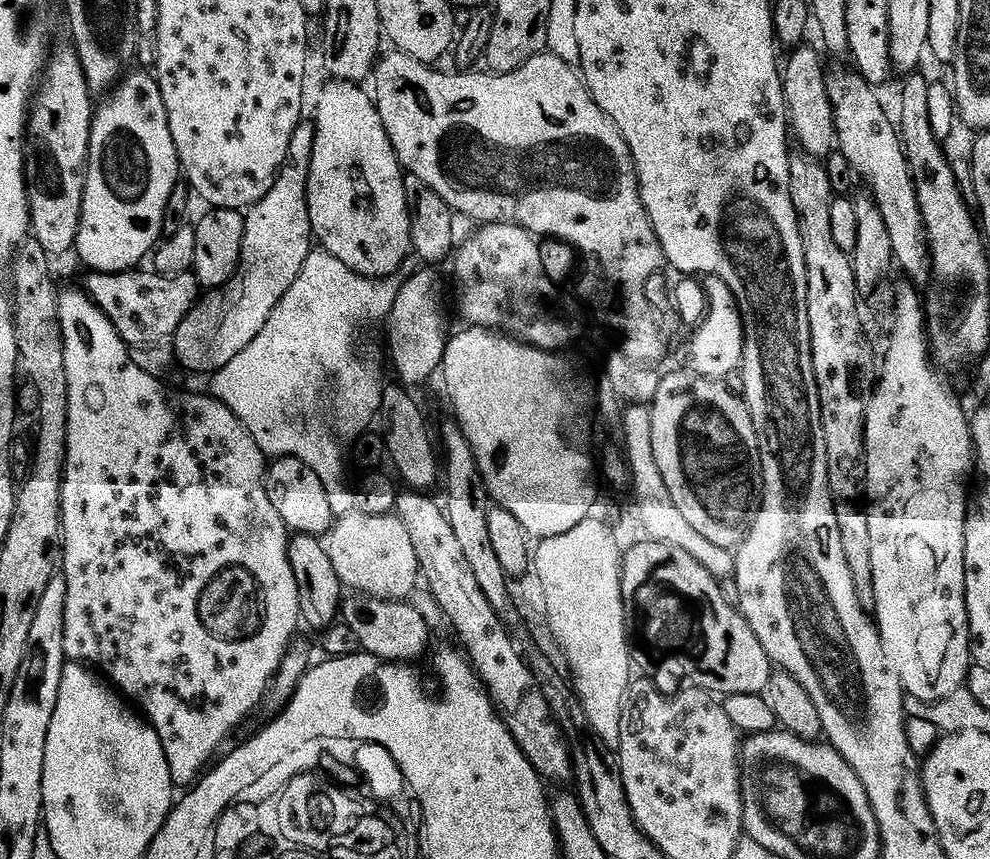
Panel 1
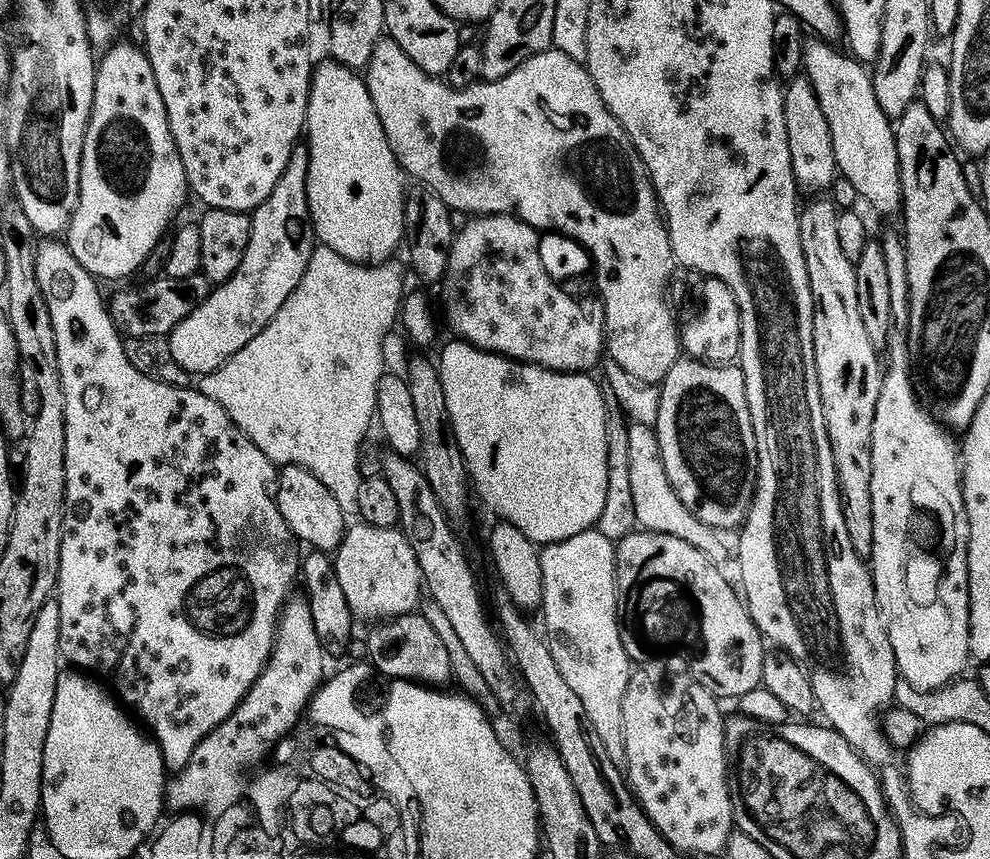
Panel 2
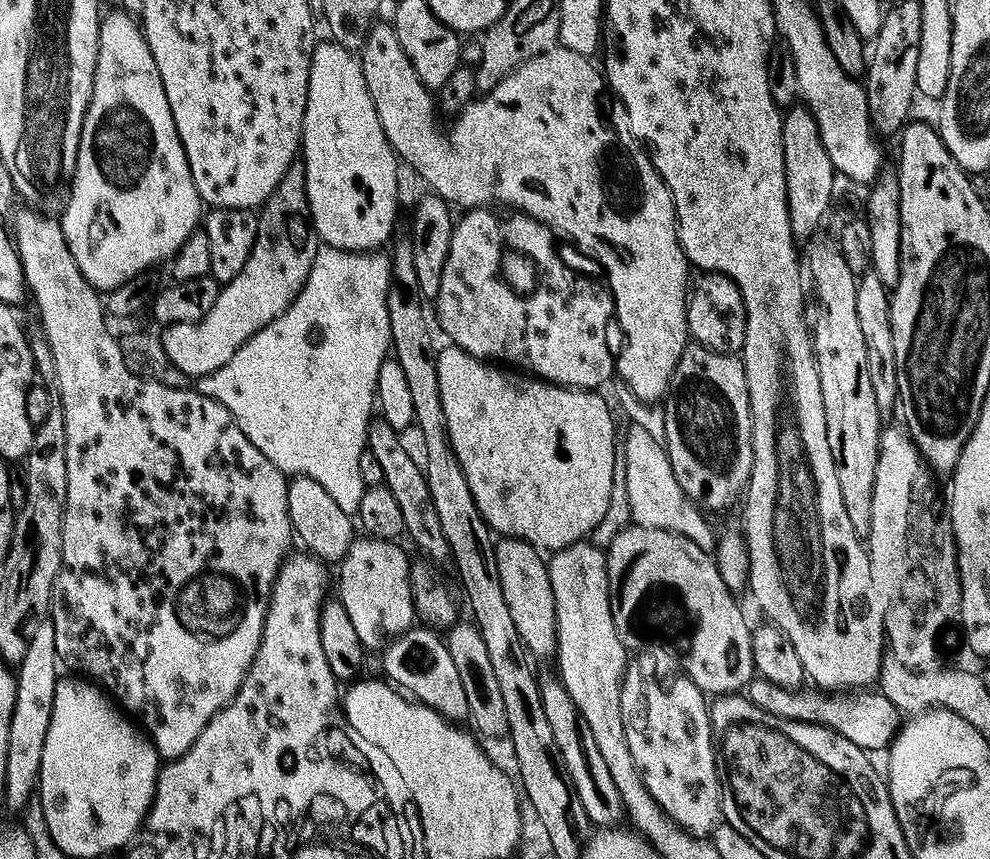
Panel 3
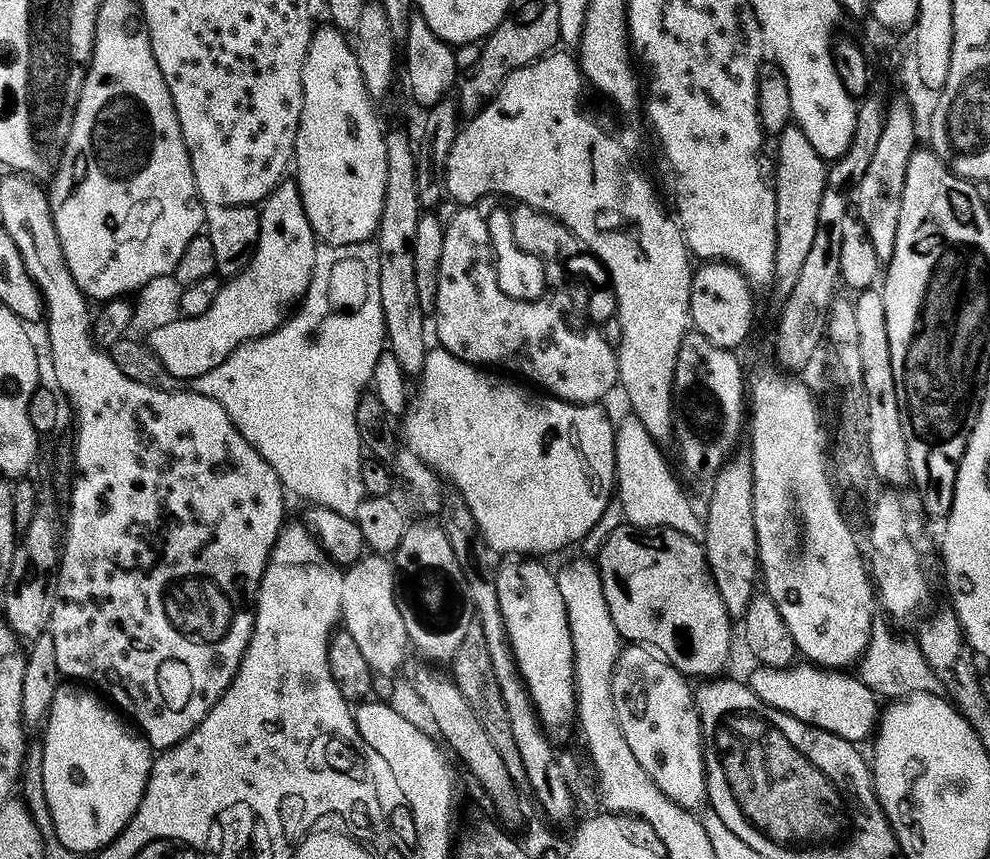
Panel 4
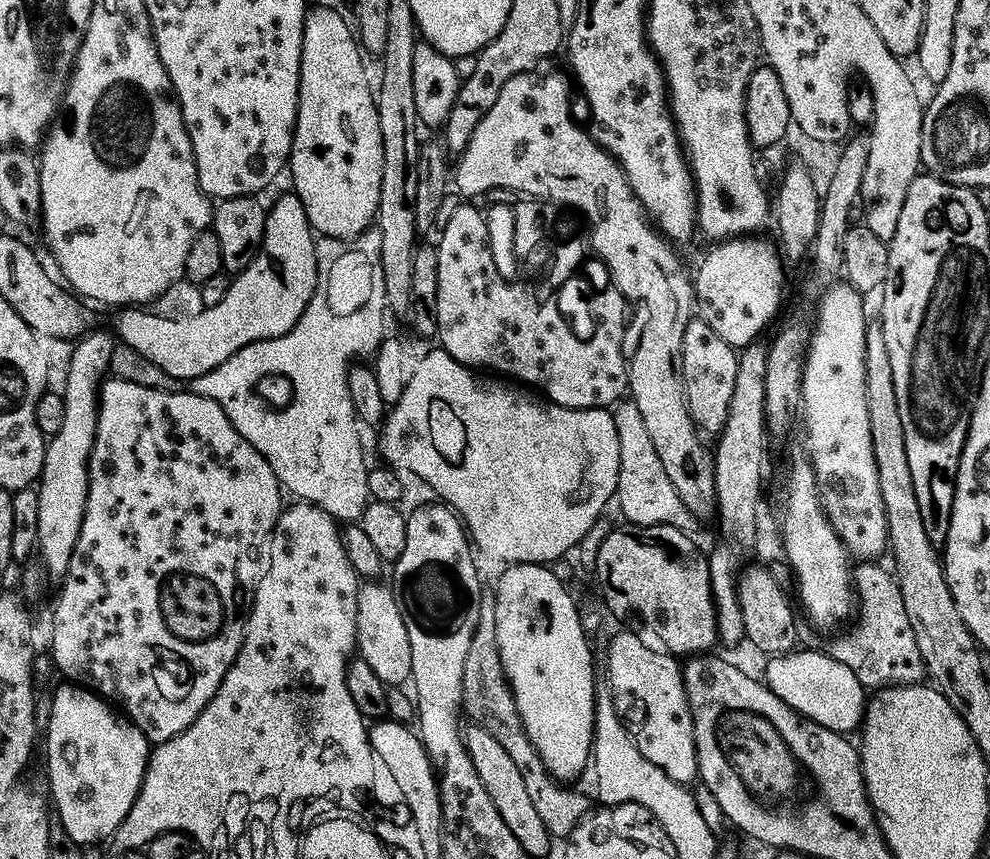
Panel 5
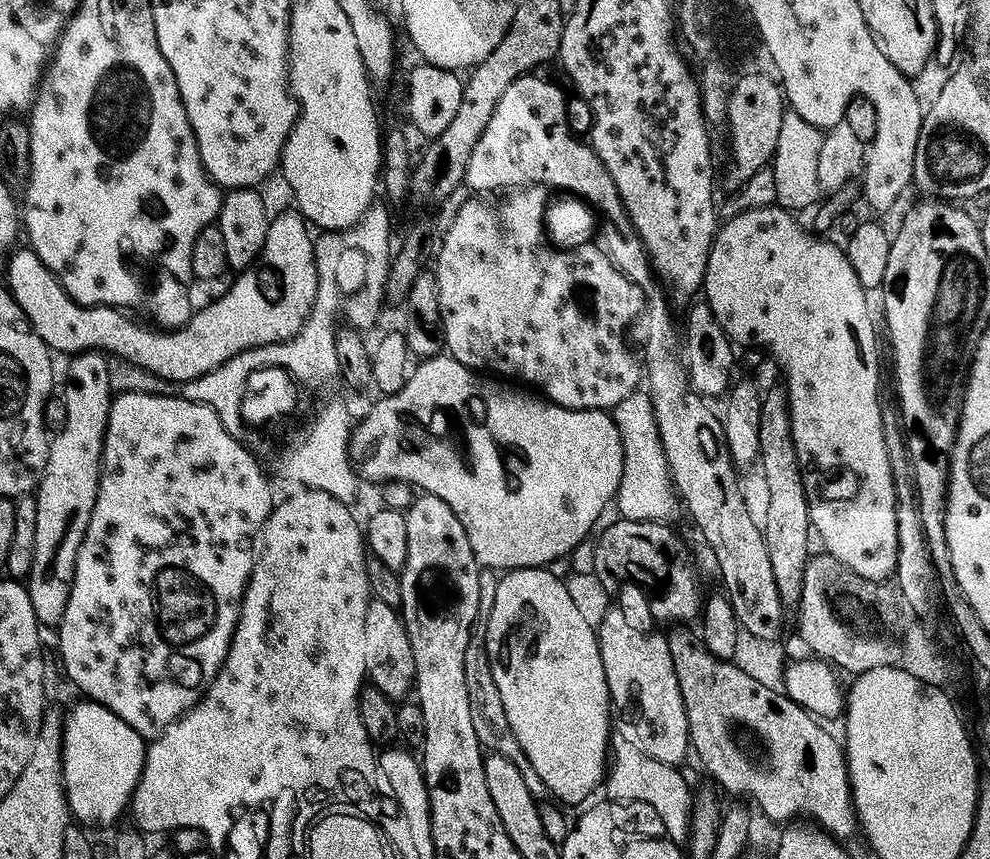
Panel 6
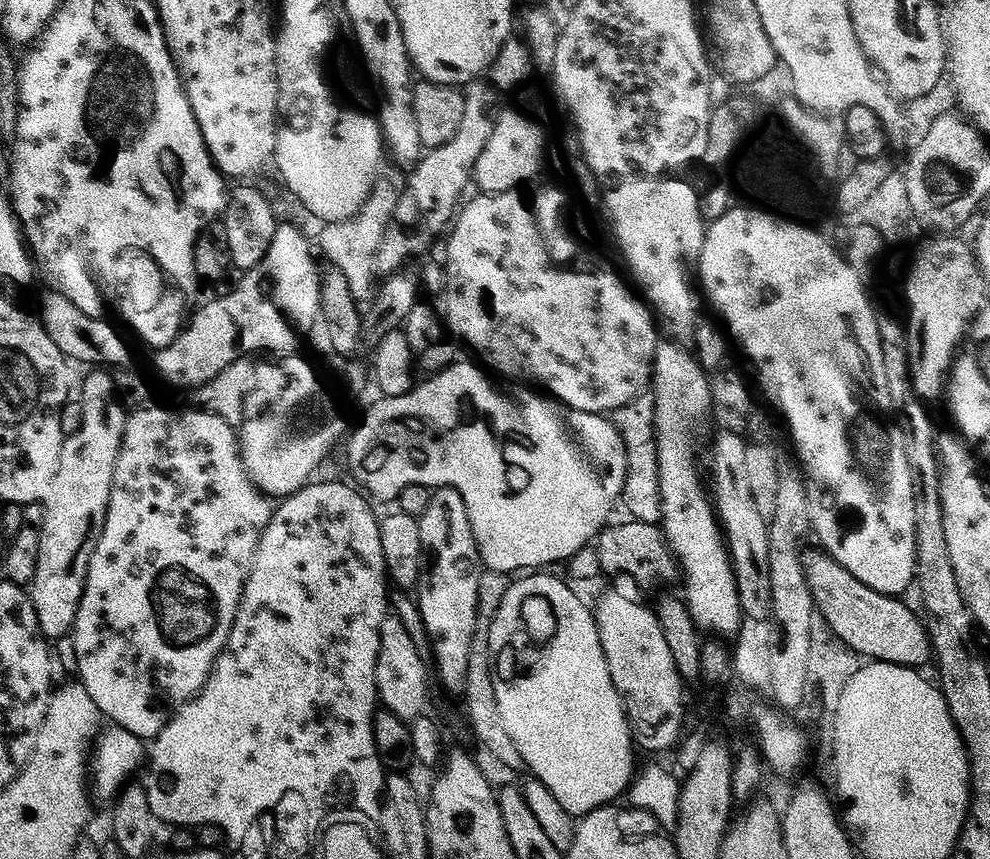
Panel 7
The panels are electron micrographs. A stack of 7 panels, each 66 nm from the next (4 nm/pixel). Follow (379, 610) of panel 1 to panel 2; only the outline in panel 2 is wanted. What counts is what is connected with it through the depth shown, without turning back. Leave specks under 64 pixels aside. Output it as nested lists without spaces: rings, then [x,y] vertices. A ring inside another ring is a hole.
[[[419,612],[396,616],[383,621],[370,634],[367,633],[368,658],[387,679],[405,679],[426,686],[442,686],[453,675],[448,653],[430,622],[424,620]]]

